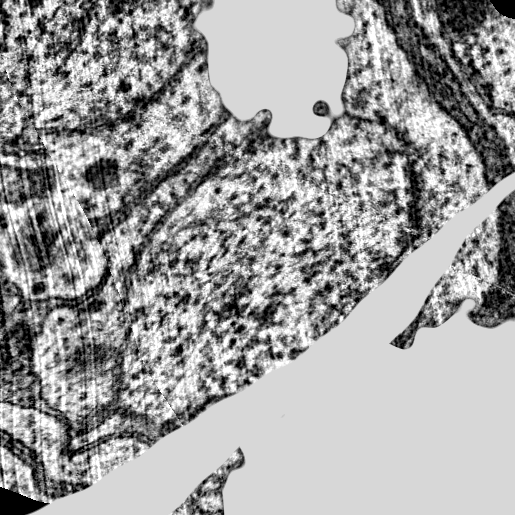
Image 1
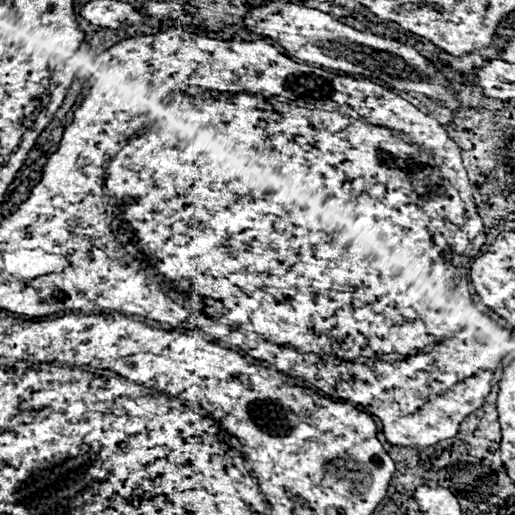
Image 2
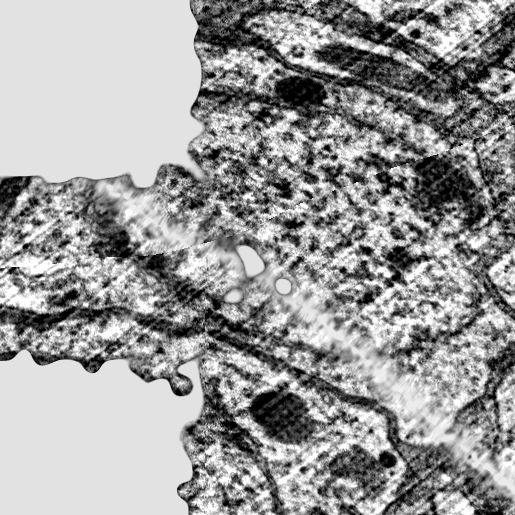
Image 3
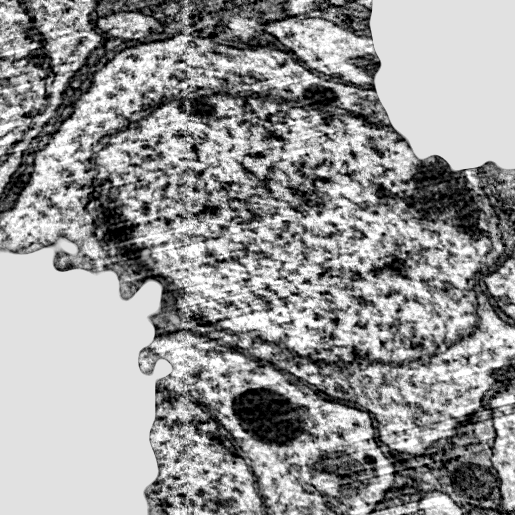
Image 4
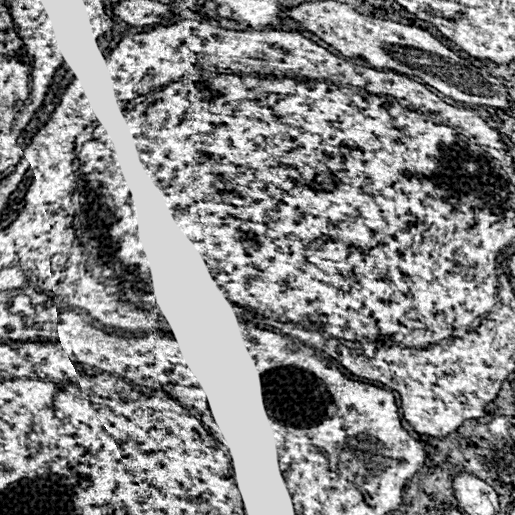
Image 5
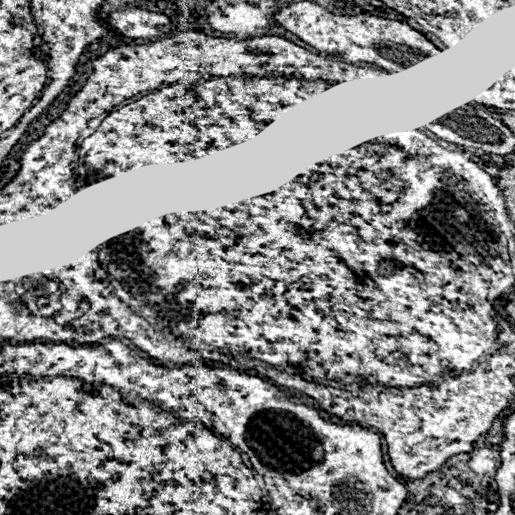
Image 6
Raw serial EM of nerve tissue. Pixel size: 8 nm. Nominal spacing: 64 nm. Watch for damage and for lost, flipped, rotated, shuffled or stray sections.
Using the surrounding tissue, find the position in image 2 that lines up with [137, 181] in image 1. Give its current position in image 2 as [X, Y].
[262, 378]

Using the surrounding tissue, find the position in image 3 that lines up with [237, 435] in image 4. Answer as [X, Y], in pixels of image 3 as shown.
[255, 438]

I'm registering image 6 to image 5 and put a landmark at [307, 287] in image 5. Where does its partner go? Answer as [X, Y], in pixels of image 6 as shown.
[284, 325]

